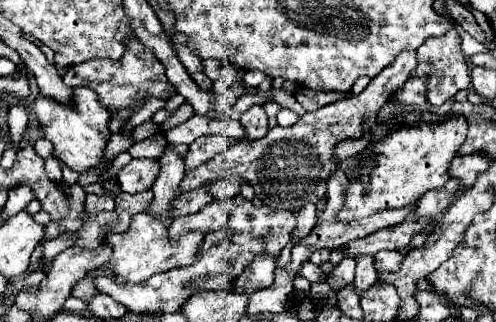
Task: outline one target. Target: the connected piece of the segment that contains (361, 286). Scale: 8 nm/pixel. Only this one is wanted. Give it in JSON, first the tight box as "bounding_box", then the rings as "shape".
{"bounding_box":[355,256,377,294],"shape":[[[361,256],[357,258],[357,272],[355,272],[355,294],[363,294],[363,290],[371,288],[371,284],[375,284],[377,280],[377,270],[373,266],[373,258],[371,256]]]}

